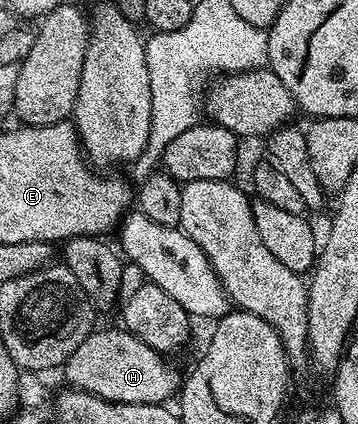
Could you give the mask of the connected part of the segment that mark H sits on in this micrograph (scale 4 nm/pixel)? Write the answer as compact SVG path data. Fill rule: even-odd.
M114 325L110 331L93 330L83 345L71 353L63 365L63 372L70 388L98 395L112 403L165 405L172 395L174 398L178 394L183 382L182 376L177 376L176 369L165 359L168 358L162 352L151 349L151 345L143 345L139 337Z

